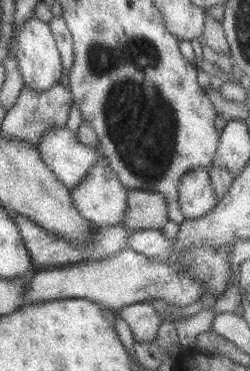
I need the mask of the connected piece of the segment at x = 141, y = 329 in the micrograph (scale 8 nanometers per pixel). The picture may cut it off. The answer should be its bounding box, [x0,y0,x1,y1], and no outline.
[116,302,161,343]

